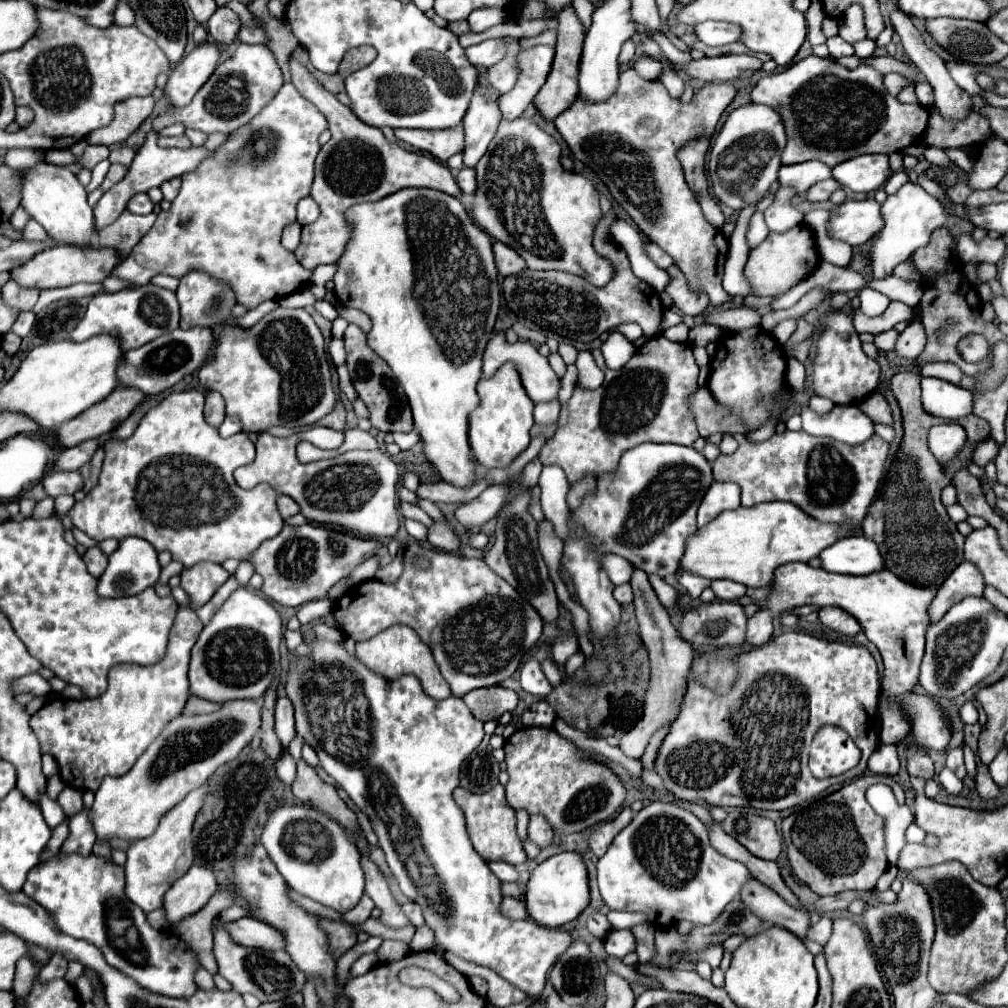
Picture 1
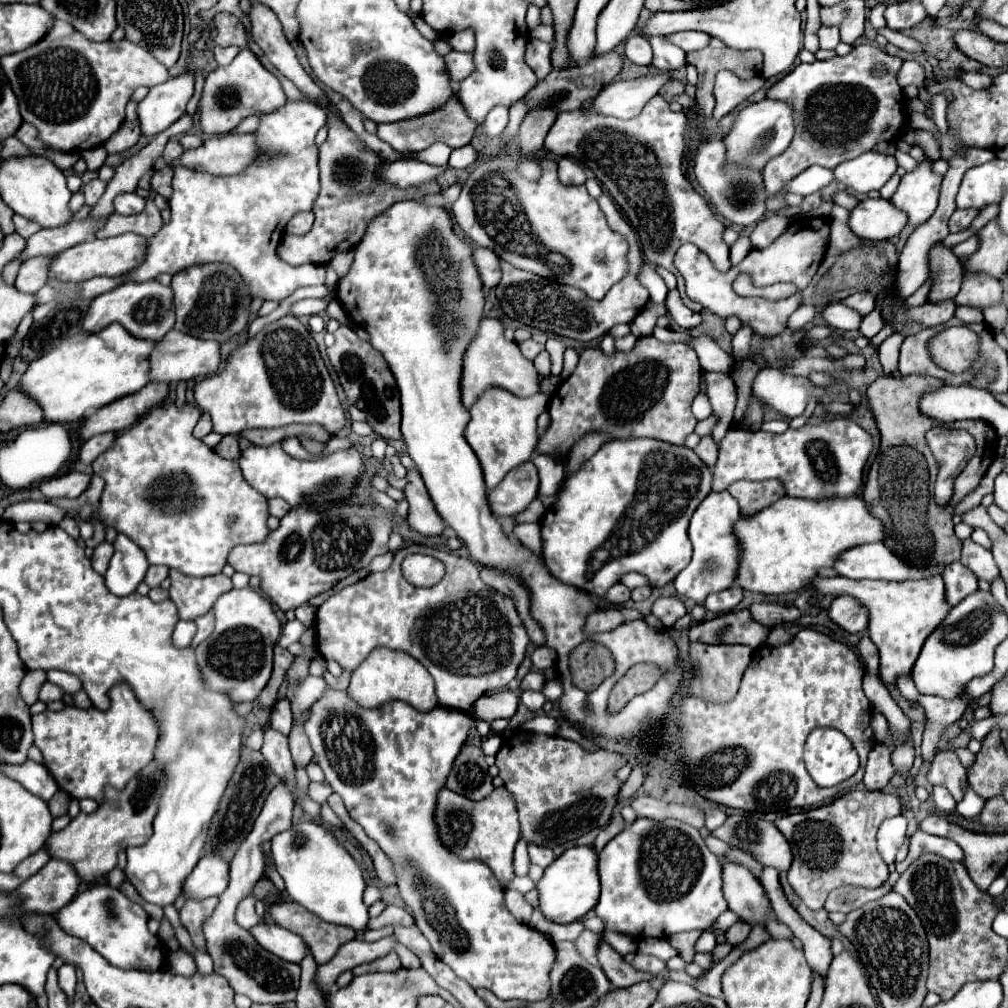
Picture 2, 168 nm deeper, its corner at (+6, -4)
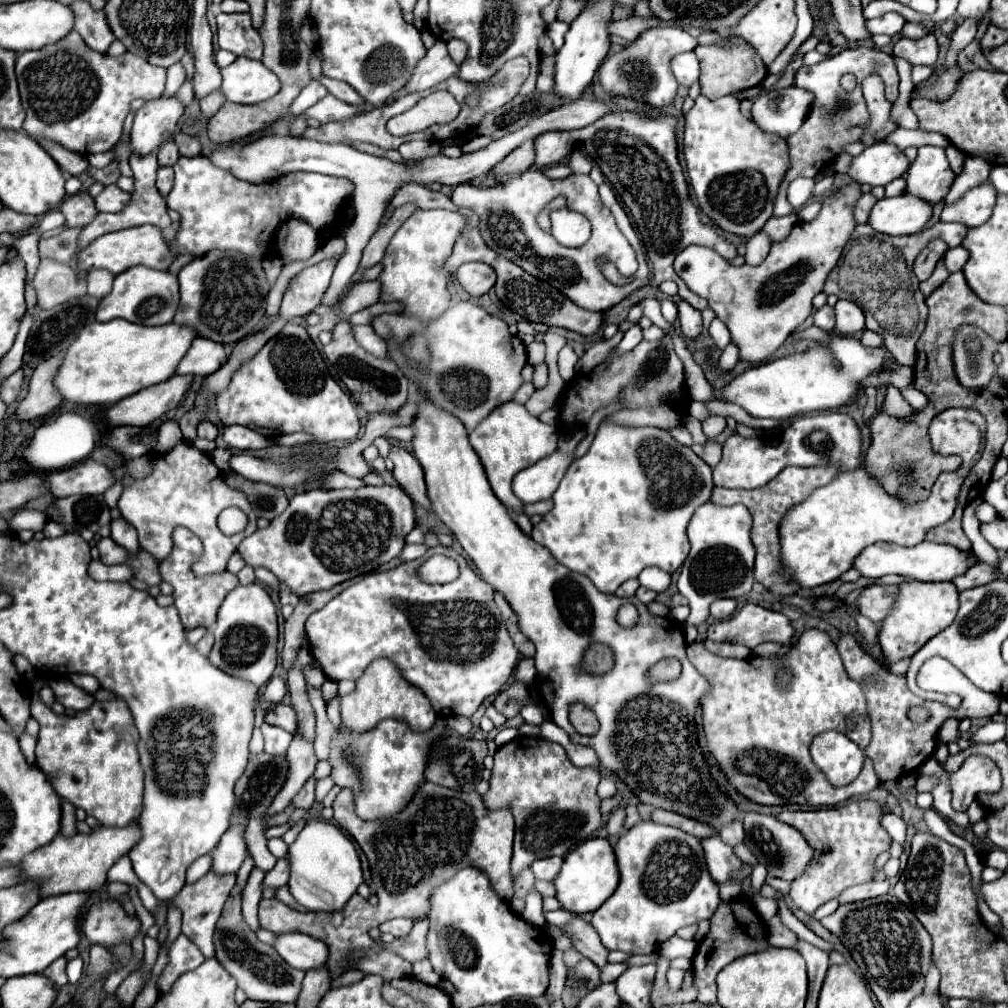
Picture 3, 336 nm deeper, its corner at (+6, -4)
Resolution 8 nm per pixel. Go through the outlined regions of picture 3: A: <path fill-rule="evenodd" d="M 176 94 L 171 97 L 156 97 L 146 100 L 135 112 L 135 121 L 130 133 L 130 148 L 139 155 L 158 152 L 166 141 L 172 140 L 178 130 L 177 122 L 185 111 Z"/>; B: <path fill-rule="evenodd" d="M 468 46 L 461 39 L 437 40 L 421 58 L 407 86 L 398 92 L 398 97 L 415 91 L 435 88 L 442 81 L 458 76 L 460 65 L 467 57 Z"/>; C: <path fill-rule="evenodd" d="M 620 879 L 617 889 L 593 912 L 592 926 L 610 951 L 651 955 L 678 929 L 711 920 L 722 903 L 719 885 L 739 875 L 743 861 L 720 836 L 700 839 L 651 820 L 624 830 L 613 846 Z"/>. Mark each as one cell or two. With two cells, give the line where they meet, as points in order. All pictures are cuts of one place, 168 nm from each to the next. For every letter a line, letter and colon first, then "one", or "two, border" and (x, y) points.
A: one
B: two, border (446, 42), (445, 46), (448, 55), (459, 65)
C: two, border (701, 840), (700, 844), (705, 865), (712, 878), (719, 884)

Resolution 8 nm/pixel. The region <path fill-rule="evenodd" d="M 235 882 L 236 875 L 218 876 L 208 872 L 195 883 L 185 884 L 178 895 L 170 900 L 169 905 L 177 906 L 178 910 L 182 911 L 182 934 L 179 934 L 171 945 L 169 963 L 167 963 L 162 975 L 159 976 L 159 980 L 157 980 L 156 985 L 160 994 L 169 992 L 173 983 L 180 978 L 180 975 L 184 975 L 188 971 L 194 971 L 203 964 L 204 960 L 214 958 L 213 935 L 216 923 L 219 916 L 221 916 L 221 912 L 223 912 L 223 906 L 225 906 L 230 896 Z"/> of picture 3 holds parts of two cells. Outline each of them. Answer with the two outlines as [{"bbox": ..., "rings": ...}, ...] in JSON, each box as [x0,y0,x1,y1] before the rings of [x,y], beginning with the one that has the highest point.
[{"bbox":[169,872,236,960],"rings":[[[208,872],[195,883],[185,884],[178,895],[169,902],[169,905],[177,906],[178,910],[182,911],[182,934],[186,935],[199,948],[201,954],[205,956],[205,960],[214,958],[213,935],[216,923],[223,912],[223,906],[230,896],[235,882],[236,875],[218,876]]]},{"bbox":[156,934,204,994],"rings":[[[179,934],[169,949],[169,963],[156,983],[160,994],[169,992],[180,975],[194,971],[204,960],[199,948],[186,935]]]}]

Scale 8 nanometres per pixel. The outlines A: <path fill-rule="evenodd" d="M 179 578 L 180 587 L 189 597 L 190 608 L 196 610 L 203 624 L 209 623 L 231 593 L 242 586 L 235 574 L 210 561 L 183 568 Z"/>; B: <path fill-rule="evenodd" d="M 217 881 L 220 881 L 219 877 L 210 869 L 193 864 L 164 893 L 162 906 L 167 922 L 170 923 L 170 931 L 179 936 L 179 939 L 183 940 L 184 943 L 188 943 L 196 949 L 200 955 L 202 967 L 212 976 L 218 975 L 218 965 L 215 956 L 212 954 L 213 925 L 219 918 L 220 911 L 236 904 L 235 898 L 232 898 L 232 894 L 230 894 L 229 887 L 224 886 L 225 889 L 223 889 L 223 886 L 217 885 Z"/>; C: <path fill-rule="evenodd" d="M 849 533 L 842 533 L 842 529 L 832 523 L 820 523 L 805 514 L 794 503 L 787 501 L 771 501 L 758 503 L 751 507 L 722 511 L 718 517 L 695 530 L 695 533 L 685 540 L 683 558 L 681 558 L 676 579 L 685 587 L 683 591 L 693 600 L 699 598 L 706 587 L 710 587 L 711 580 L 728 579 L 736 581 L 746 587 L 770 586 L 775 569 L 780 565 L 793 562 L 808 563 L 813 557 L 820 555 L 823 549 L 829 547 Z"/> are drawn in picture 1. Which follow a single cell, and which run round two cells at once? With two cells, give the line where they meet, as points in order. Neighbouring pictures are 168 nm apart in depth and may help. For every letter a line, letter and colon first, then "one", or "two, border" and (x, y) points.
A: two, border (230, 574), (213, 593), (196, 610)
B: two, border (219, 886), (199, 910), (170, 924)
C: two, border (678, 574), (688, 571), (710, 580)

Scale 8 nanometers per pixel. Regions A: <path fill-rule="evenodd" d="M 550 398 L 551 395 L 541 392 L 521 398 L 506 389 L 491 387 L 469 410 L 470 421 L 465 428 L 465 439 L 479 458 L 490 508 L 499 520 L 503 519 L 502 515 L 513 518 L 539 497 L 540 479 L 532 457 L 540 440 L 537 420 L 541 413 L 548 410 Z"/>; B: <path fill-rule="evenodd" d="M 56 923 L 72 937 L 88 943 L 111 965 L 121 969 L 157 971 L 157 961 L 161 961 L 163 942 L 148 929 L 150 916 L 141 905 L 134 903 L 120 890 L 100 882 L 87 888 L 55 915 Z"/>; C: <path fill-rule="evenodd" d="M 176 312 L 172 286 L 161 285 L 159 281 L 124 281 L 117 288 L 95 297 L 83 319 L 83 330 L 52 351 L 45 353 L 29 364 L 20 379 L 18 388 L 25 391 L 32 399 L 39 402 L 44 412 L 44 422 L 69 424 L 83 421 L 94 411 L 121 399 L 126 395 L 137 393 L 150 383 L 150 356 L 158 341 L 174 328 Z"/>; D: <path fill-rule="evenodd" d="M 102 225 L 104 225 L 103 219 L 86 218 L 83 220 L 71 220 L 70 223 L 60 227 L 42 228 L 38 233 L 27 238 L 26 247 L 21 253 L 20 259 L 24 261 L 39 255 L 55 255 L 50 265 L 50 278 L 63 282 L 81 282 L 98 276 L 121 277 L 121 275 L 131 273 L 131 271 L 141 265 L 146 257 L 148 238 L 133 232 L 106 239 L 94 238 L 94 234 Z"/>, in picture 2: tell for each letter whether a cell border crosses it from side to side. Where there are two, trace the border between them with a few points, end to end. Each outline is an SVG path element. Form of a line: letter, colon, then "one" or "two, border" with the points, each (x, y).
A: two, border (531, 461), (527, 460), (517, 465), (496, 486), (488, 490)
B: one
C: two, border (83, 330), (94, 332), (116, 321), (122, 324), (134, 336), (152, 339), (157, 342)
D: two, border (94, 238), (74, 244), (55, 256)

